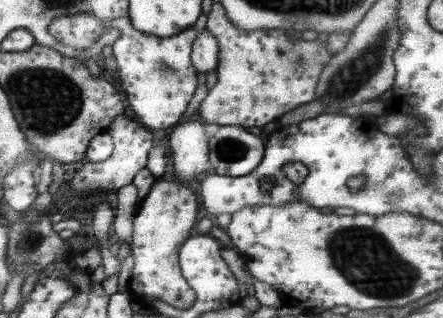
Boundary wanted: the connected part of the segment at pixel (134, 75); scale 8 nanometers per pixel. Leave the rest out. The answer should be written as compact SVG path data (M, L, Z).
M128 17L112 19L109 28L117 28L121 35L113 44L113 54L119 66L119 78L128 95L129 106L139 121L152 130L168 130L182 122L184 112L198 90L198 71L194 66L193 46L199 37L196 29L188 29L178 36L160 38L140 32Z

